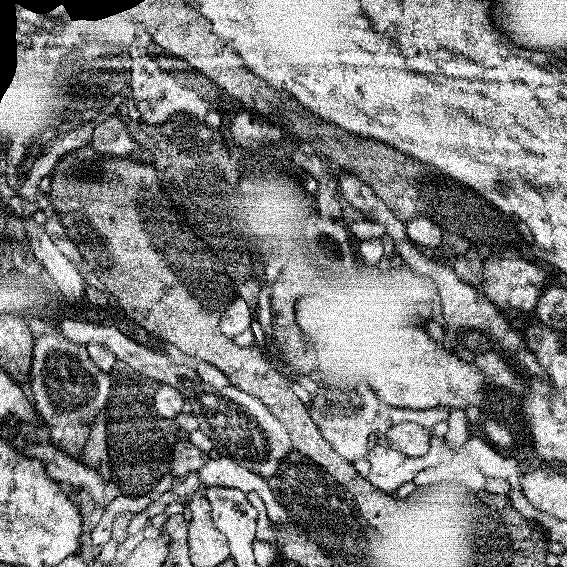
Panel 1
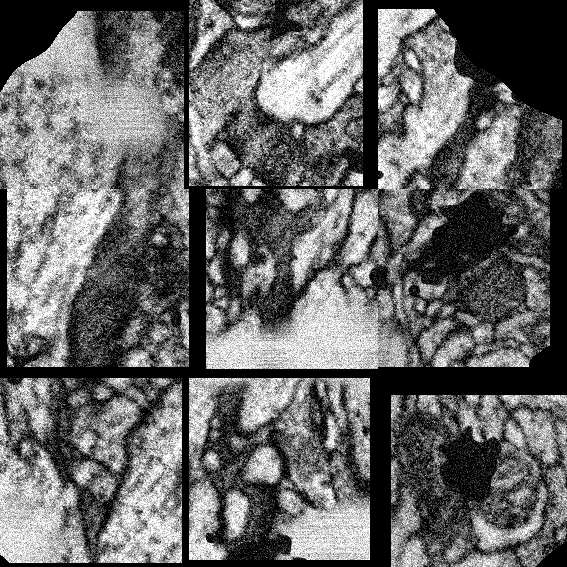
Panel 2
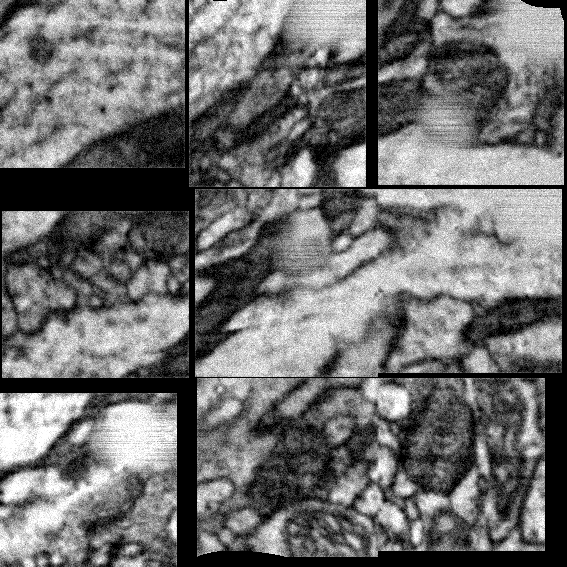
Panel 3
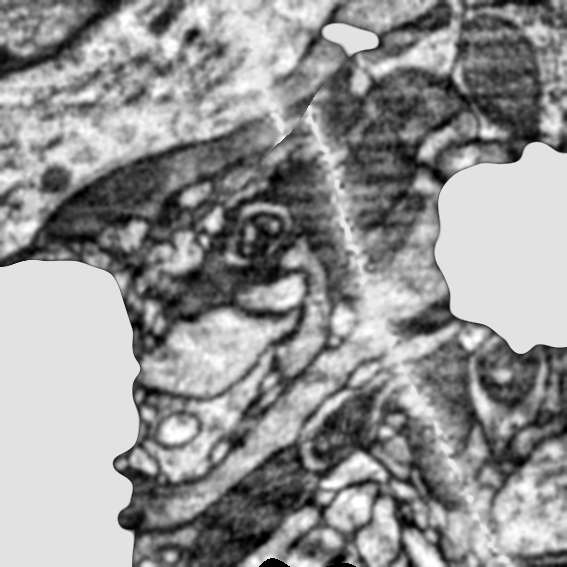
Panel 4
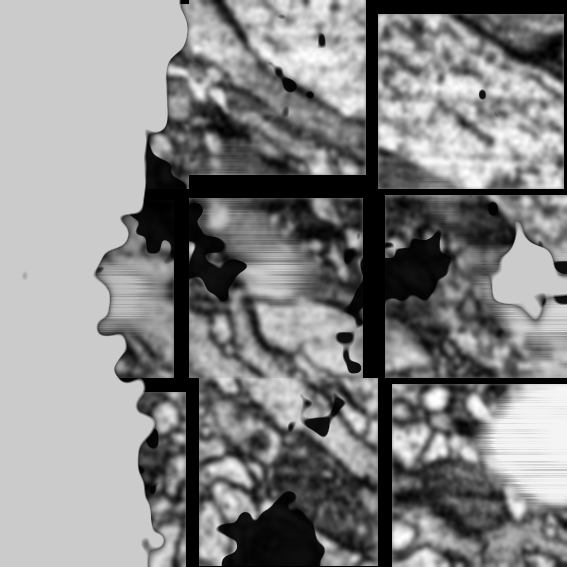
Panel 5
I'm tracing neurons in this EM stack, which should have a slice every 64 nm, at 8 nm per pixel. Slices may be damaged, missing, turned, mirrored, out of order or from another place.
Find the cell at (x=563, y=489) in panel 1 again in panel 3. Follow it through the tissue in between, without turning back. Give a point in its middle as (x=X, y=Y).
(x=22, y=486)

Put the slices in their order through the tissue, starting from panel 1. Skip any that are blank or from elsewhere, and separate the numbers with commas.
1, 4, 5, 2, 3

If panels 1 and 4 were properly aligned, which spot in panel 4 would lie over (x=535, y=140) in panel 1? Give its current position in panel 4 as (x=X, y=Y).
(x=19, y=145)

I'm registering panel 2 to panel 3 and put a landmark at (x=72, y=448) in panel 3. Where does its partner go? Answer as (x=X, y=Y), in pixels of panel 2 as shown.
(x=243, y=525)

